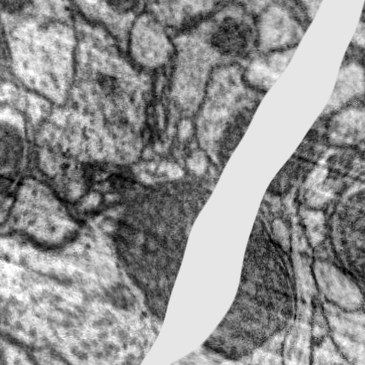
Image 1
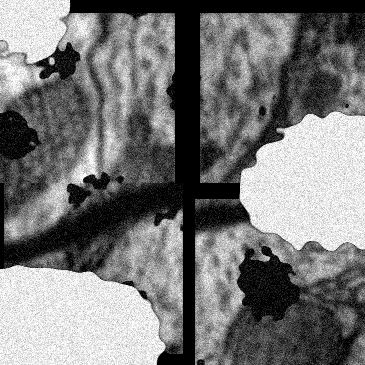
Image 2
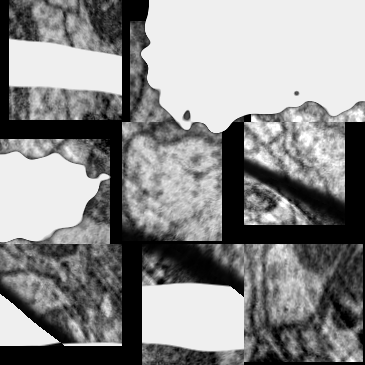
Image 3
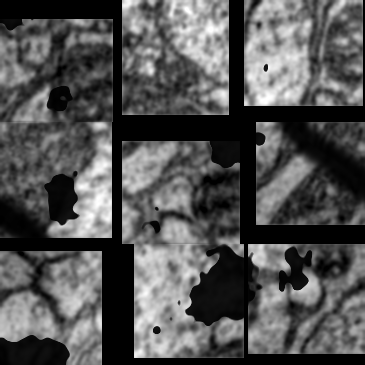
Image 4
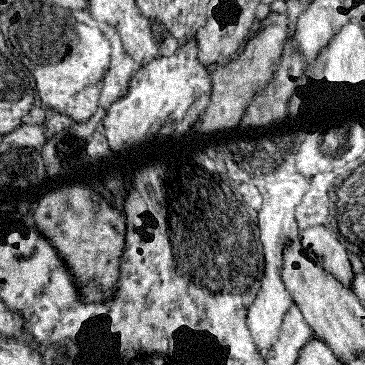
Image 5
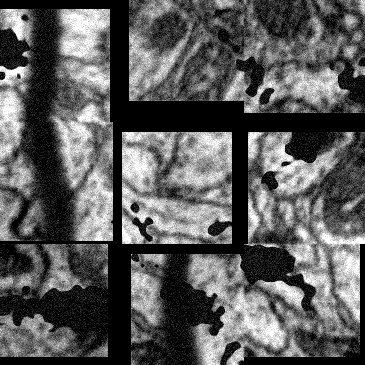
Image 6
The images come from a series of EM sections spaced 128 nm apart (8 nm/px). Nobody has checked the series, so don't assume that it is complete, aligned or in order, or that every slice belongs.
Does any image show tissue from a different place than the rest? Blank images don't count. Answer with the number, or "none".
2

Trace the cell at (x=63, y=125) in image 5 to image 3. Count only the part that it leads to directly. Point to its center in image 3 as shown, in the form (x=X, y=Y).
(x=289, y=341)

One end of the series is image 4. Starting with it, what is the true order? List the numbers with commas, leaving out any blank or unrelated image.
4, 1, 5, 3, 6

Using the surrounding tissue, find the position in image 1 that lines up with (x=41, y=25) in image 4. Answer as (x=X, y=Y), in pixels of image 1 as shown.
(x=40, y=106)

